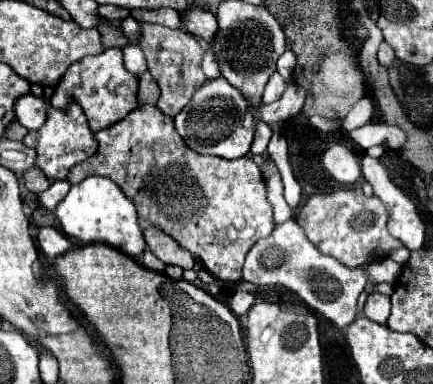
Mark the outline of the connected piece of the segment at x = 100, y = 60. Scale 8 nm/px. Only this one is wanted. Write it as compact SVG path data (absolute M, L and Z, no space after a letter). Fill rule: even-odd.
M105 49L95 57L85 57L73 63L59 81L51 97L51 105L63 109L71 99L77 99L81 105L93 133L109 127L109 123L117 123L127 113L131 113L137 107L137 75L125 69L123 49Z

